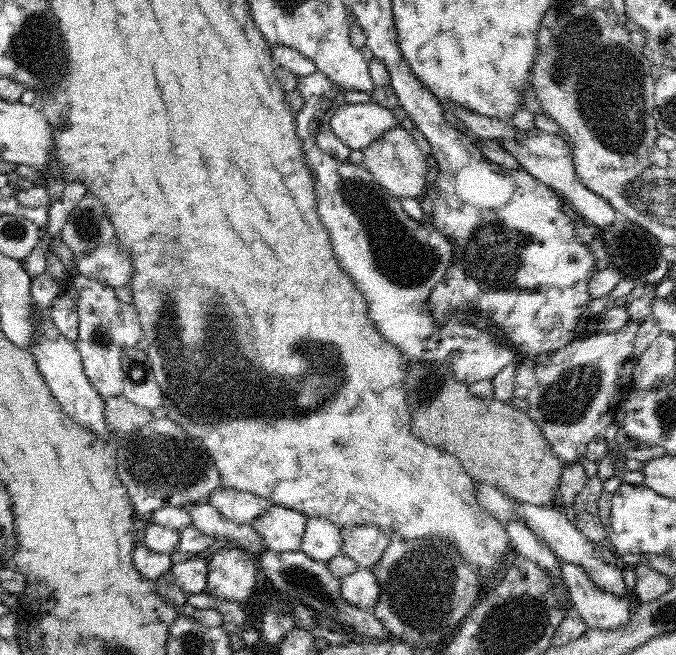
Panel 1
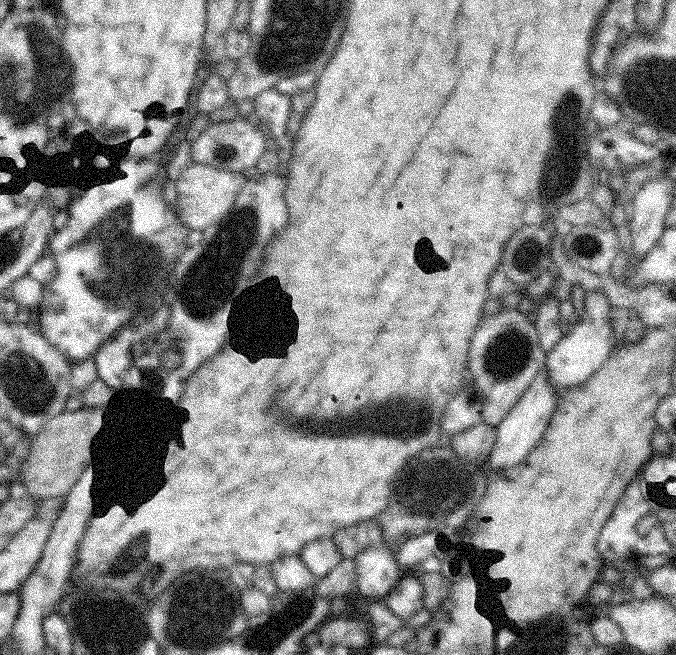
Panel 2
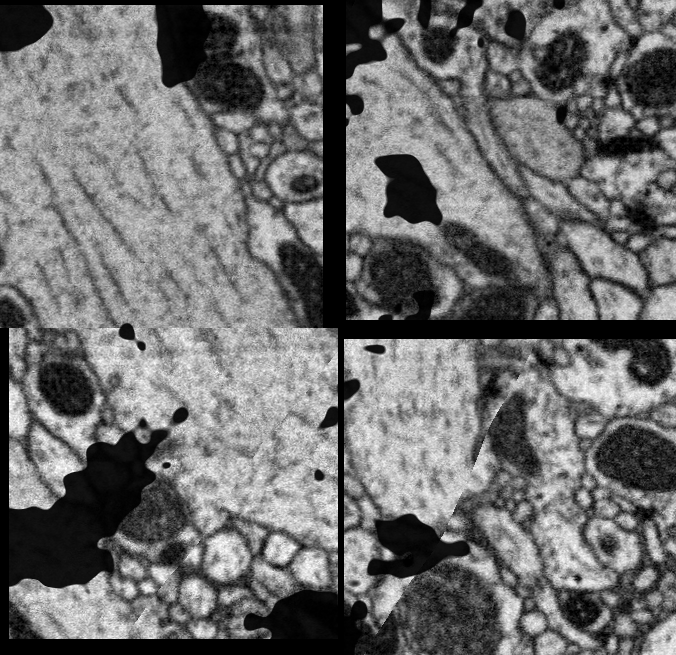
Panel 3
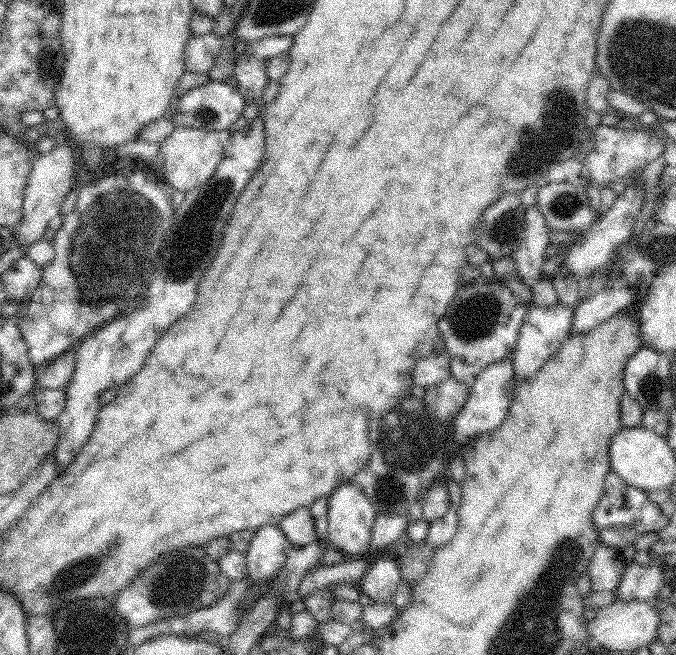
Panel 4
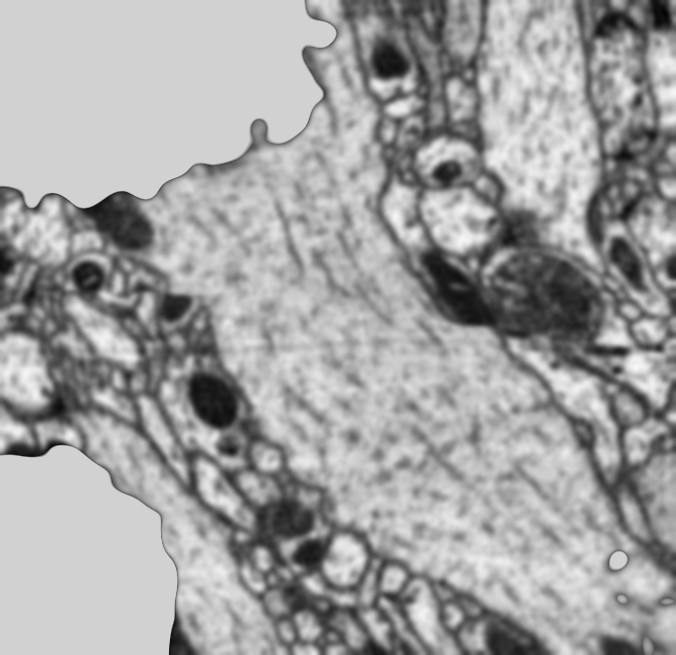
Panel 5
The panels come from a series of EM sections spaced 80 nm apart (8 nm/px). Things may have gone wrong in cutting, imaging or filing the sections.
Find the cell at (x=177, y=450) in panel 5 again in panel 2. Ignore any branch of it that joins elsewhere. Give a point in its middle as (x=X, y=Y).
(x=577, y=355)

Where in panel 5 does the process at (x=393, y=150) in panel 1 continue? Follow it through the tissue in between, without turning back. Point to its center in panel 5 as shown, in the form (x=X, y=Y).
(x=461, y=224)

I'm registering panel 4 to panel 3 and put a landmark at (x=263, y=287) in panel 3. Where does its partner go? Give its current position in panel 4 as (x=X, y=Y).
(x=253, y=205)

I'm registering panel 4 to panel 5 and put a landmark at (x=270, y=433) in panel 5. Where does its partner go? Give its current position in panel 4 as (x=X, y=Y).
(x=417, y=355)

